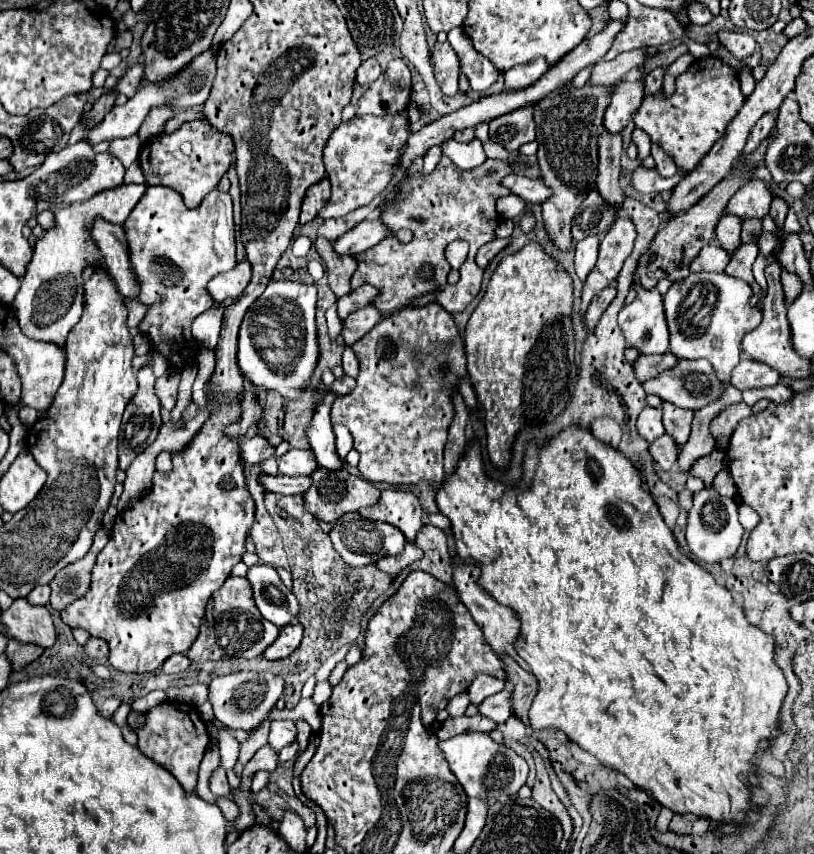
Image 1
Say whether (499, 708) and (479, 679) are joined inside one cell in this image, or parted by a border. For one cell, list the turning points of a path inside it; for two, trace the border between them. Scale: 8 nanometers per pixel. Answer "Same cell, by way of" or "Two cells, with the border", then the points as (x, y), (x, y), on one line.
Two cells, with the border (478, 705), (492, 694), (497, 694), (507, 688)

